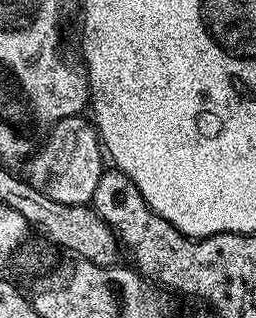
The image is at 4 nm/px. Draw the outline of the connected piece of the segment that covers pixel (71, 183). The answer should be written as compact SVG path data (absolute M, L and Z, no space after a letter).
M85 116L64 118L53 126L37 153L28 159L27 178L33 187L51 196L51 200L59 200L59 204L89 206L99 185L101 158L103 162L103 147L92 121Z

